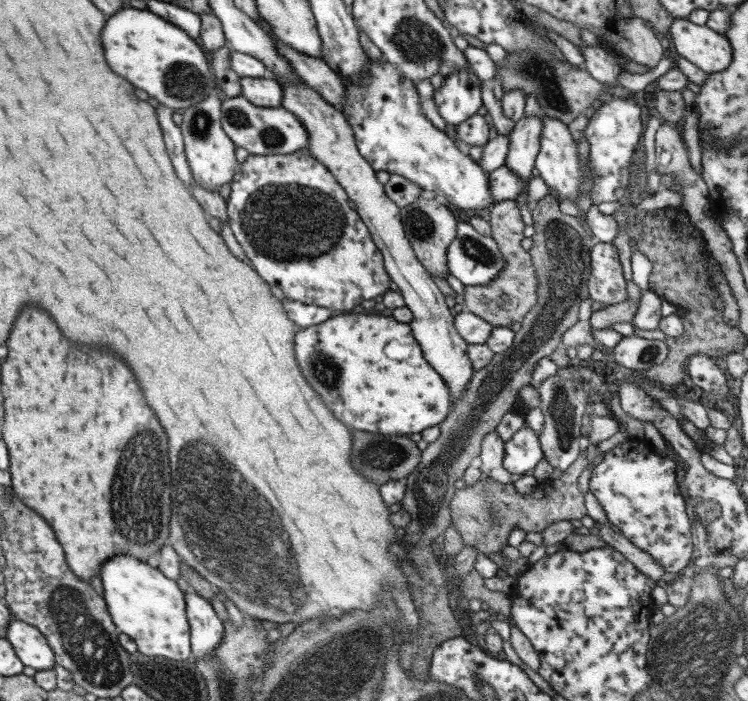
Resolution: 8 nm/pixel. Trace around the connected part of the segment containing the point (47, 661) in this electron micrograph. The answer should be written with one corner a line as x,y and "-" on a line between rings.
11,619
6,628
5,638
24,666
30,666
36,671
52,668
54,654
43,635
34,626

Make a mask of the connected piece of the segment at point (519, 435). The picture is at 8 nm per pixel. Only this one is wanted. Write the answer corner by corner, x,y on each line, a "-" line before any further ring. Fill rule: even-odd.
518,421
517,432
504,442
503,468
511,474
523,475
543,459
538,435
524,421

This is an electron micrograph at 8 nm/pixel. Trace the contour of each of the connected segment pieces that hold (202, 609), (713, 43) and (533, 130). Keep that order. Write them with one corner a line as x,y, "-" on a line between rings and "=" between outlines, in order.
191,590
184,593
184,605
192,653
190,662
193,662
217,648
225,624
215,615
209,601
=
672,19
667,33
675,57
684,58
707,74
726,70
732,60
731,46
725,36
688,19
=
543,114
537,117
526,118
523,116
521,119
513,122
514,127
508,134
508,149
506,157
504,158
505,167
511,169
523,183
528,183
532,178
531,170
534,167
534,160
538,153
539,133
542,127
541,118

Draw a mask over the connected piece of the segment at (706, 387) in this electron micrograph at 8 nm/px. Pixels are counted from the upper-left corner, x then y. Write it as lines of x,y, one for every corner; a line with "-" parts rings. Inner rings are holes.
691,355
687,374
691,379
691,386
704,394
727,391
725,374
717,367
715,361
707,356

